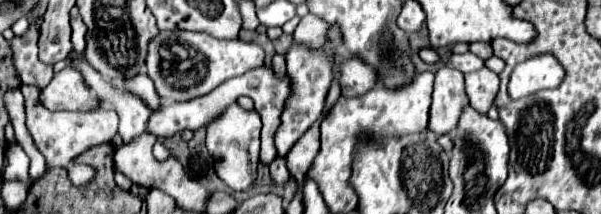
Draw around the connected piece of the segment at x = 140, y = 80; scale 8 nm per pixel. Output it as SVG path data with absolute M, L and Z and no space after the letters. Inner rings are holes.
M134 75L124 81L124 89L136 97L140 97L152 111L160 109L160 95L156 93L156 87L148 75Z

